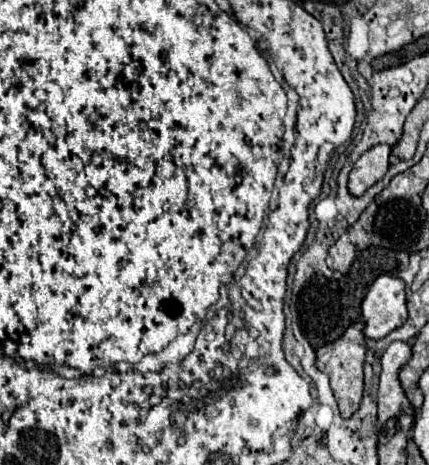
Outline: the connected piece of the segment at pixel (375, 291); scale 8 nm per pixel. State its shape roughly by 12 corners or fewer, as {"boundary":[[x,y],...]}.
{"boundary":[[378,275],[362,299],[364,335],[406,321],[404,281]]}

